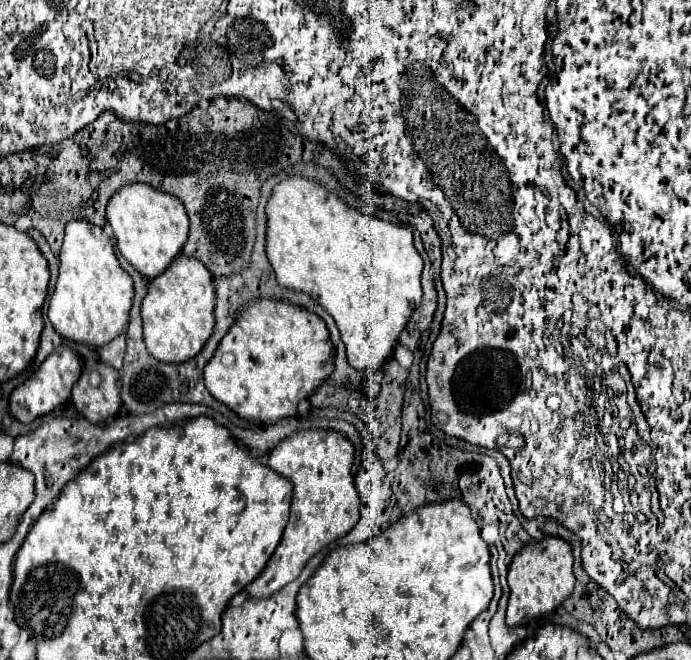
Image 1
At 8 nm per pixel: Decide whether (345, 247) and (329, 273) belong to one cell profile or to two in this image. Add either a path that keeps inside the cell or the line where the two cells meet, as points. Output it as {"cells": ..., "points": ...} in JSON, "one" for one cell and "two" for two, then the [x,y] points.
{"cells":"one","points":[[328,256]]}

